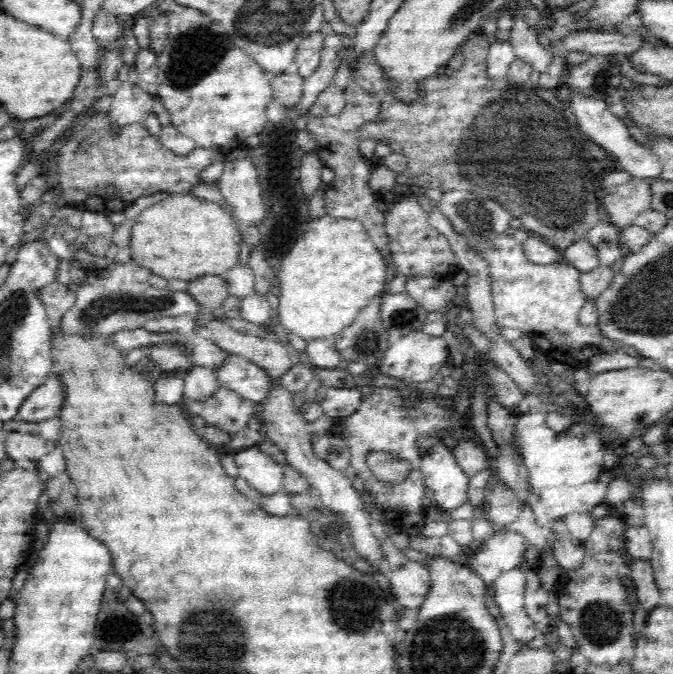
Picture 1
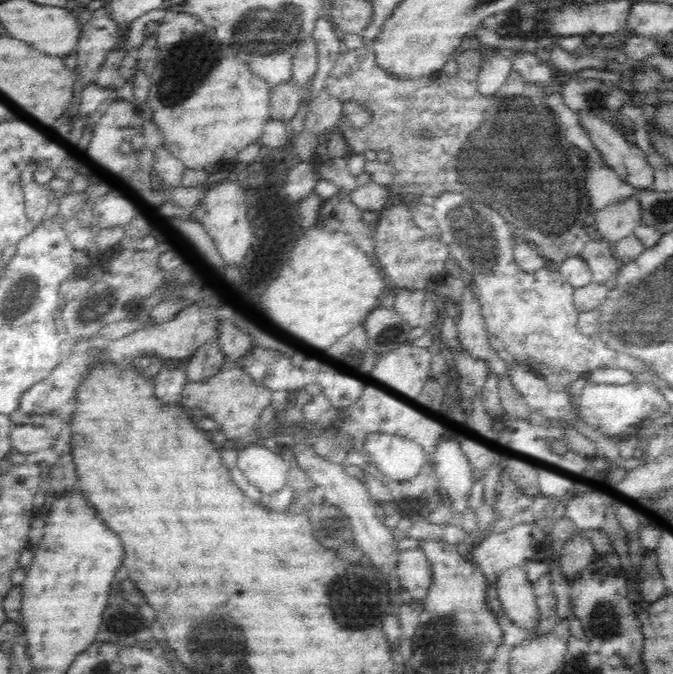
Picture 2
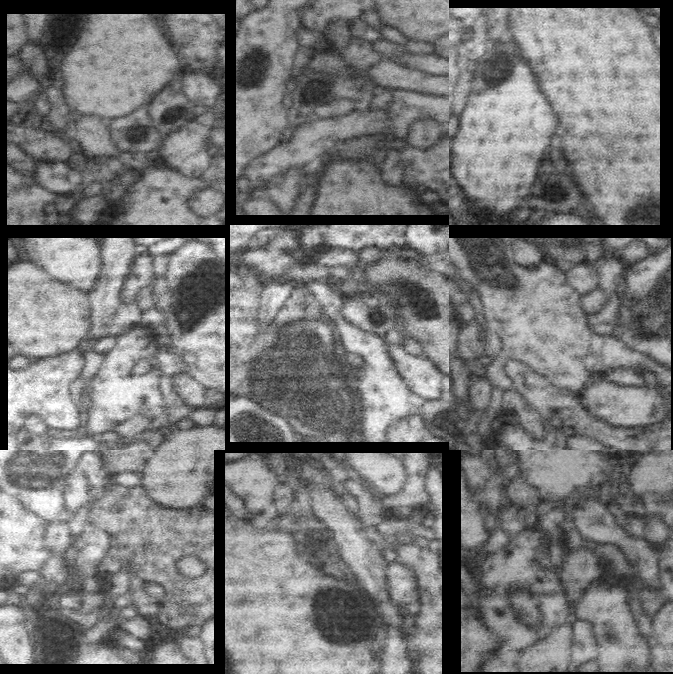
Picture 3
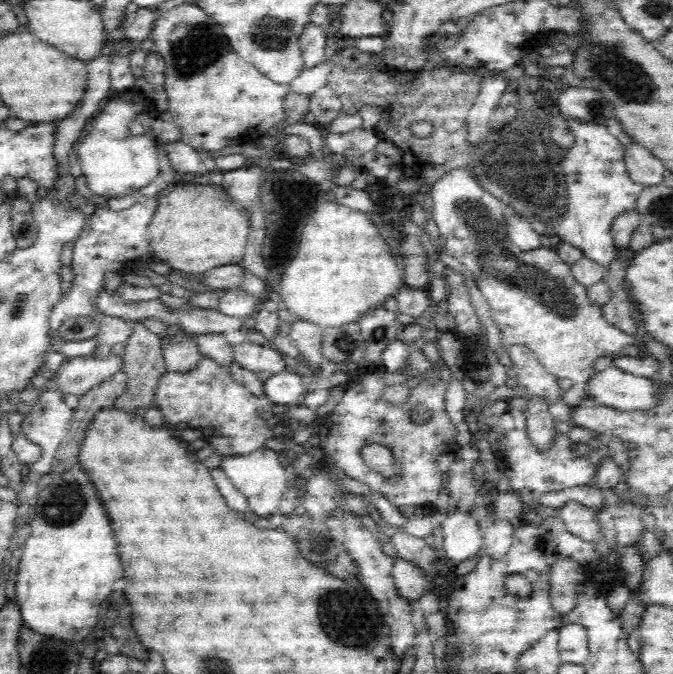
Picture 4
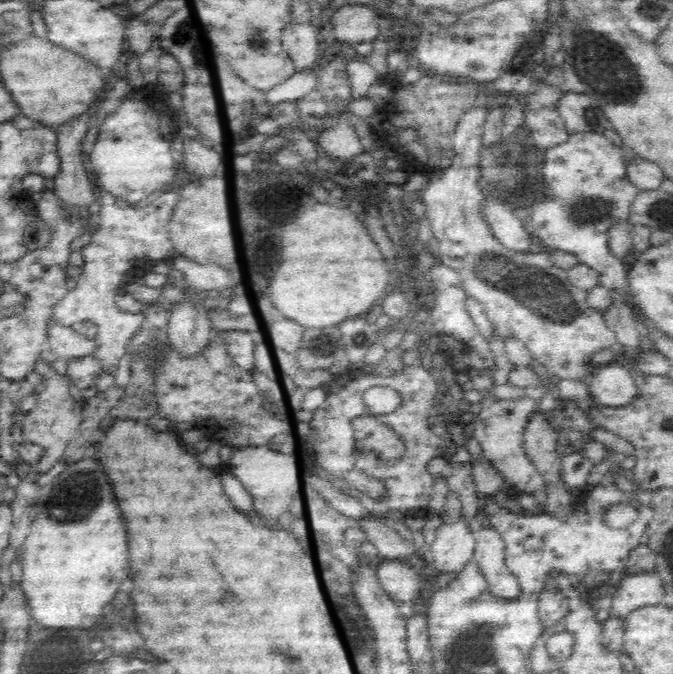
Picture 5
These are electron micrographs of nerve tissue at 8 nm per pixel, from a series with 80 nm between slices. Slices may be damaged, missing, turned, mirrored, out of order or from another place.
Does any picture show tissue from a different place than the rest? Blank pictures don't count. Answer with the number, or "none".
none

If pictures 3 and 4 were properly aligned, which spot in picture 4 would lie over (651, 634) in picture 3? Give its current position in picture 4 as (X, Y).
(639, 637)

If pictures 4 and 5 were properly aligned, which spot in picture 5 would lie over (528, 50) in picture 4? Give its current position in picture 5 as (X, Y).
(523, 51)

